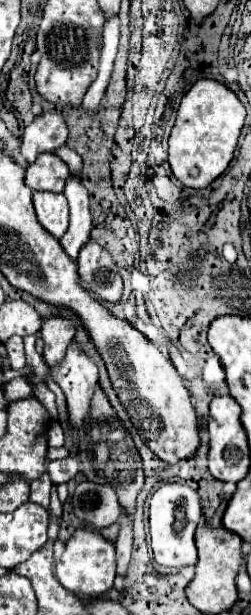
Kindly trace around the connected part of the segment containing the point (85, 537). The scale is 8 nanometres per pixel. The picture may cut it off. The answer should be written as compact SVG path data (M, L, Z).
M77 530L71 540L65 544L65 552L61 554L55 566L57 580L73 594L83 598L101 598L111 586L115 578L115 546L105 540L99 532Z

